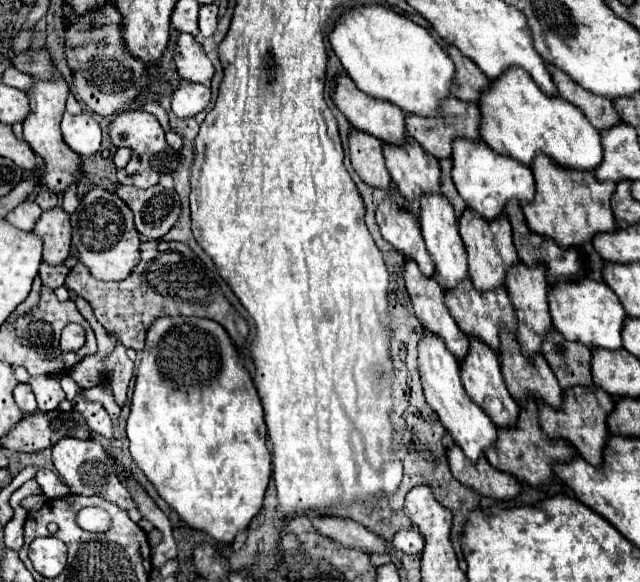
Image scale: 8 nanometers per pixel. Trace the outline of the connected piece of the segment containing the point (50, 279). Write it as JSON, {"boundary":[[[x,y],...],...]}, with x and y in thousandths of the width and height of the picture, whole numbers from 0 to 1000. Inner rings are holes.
{"boundary":[[[67,450],[64,460],[61,460],[61,474],[64,474],[67,491],[77,491],[83,498],[92,495],[92,491],[98,491],[105,471],[108,471],[108,460],[102,454],[95,454],[95,457],[77,457],[77,454]]]}

